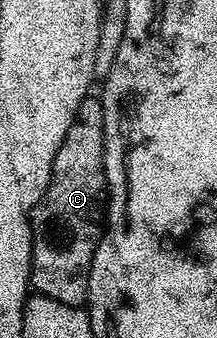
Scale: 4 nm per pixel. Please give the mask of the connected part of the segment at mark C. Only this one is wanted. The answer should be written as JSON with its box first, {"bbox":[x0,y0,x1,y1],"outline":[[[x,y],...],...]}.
{"bbox":[30,95,108,307],"outline":[[[88,95],[76,111],[60,151],[56,151],[50,185],[30,214],[30,230],[34,240],[30,260],[33,292],[79,307],[86,305],[88,275],[96,247],[104,236],[108,208],[103,131],[104,111],[101,100],[97,96]]]}

